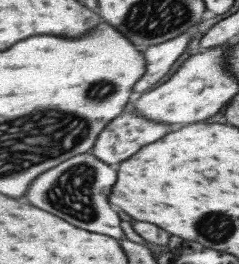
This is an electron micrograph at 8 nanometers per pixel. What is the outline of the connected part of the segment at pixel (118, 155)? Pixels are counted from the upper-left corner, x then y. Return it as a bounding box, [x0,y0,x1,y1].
[91,111,174,166]

